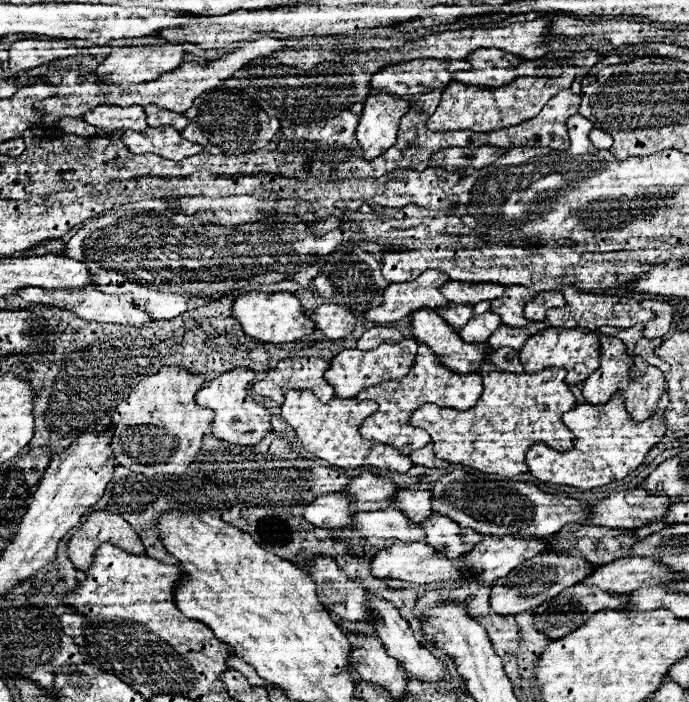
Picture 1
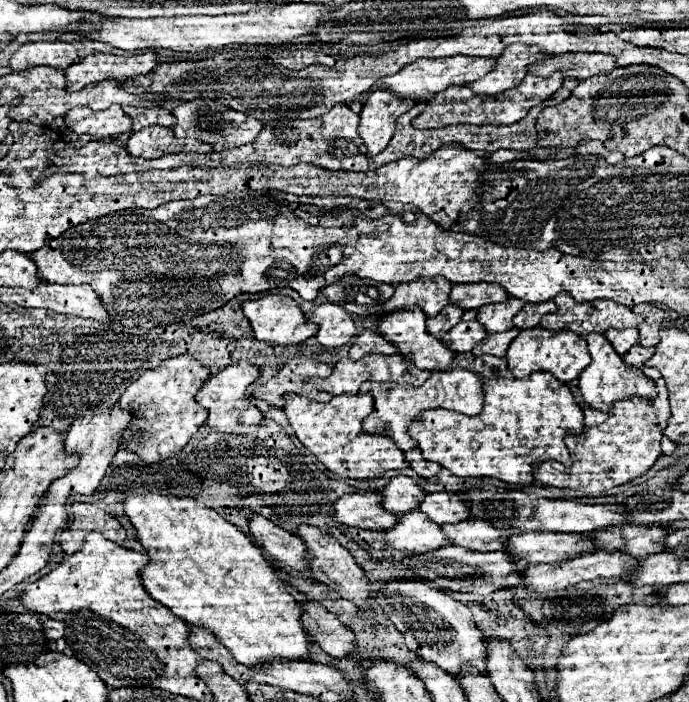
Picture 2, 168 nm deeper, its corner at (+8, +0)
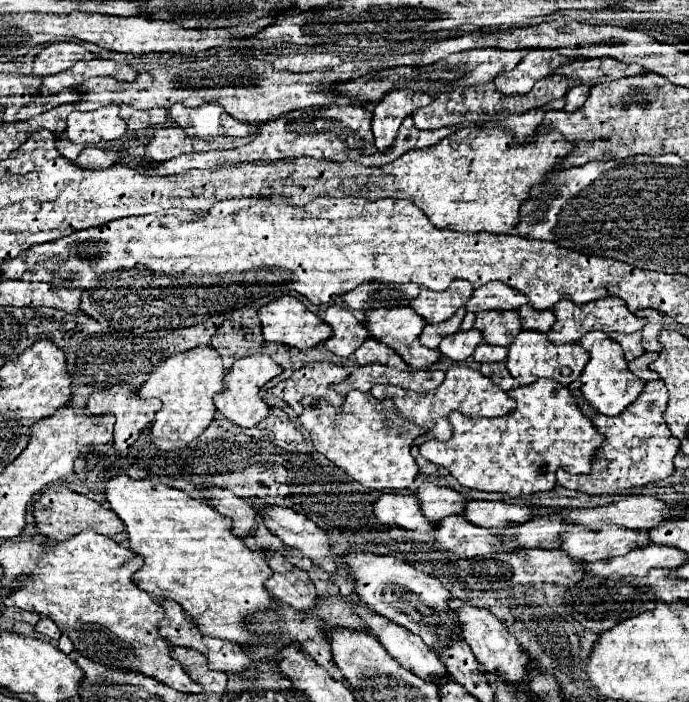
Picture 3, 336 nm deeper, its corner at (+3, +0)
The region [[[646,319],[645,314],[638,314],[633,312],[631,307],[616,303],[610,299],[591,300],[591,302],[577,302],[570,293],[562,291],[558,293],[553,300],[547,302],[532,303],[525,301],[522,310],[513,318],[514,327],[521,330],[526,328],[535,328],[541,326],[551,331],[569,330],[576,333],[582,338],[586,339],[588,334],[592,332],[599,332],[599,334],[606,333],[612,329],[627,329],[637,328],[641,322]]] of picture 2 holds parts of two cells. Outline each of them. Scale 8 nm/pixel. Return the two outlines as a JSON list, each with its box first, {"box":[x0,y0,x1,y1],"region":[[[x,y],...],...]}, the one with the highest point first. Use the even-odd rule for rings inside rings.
[{"box":[539,291,646,339],"region":[[[562,291],[553,298],[553,302],[556,303],[557,310],[554,311],[554,313],[545,314],[544,317],[540,319],[539,326],[551,331],[569,330],[572,333],[582,336],[584,339],[592,332],[599,332],[599,334],[604,335],[604,333],[611,328],[620,330],[637,328],[637,326],[646,319],[645,314],[633,312],[631,307],[616,303],[610,299],[577,302],[570,293]]]},{"box":[513,300,556,330],"region":[[[547,300],[547,302],[541,303],[525,301],[522,310],[518,311],[518,314],[513,318],[514,327],[518,327],[521,330],[535,328],[539,326],[540,319],[545,314],[554,313],[556,310],[556,303],[553,300]]]}]

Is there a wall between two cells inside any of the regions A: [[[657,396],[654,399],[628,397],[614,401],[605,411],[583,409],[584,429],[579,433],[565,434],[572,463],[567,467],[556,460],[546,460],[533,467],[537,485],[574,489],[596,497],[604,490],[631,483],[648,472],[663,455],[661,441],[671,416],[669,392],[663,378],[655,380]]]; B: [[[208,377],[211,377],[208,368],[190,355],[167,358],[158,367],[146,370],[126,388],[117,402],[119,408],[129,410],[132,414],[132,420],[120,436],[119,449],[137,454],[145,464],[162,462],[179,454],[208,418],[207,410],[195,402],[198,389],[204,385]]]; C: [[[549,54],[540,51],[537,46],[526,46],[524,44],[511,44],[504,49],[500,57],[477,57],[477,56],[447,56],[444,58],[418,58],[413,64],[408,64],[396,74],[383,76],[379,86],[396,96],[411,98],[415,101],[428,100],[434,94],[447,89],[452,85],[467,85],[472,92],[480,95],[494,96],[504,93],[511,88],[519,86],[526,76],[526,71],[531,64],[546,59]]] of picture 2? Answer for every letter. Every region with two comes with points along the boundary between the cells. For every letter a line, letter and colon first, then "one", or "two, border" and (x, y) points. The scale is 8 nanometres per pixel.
A: one
B: one
C: two, border (495, 58), (493, 68), (478, 79), (469, 81), (466, 84)

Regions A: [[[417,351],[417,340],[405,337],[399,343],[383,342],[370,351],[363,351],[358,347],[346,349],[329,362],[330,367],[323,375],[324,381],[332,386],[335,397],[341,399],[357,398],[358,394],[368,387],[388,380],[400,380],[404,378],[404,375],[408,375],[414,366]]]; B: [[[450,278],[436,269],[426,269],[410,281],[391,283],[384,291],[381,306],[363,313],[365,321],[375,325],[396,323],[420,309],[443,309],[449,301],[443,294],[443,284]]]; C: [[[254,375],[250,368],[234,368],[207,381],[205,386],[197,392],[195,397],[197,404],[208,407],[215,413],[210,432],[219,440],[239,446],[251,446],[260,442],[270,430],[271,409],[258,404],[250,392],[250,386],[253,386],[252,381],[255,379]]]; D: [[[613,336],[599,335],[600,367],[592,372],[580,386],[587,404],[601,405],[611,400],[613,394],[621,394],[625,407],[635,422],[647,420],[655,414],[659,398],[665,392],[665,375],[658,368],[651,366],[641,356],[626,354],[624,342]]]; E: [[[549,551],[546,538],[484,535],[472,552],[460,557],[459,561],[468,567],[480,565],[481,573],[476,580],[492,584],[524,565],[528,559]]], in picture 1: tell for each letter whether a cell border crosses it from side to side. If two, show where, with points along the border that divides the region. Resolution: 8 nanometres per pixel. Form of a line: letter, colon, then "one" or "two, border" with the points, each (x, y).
A: one
B: one
C: one
D: one
E: one

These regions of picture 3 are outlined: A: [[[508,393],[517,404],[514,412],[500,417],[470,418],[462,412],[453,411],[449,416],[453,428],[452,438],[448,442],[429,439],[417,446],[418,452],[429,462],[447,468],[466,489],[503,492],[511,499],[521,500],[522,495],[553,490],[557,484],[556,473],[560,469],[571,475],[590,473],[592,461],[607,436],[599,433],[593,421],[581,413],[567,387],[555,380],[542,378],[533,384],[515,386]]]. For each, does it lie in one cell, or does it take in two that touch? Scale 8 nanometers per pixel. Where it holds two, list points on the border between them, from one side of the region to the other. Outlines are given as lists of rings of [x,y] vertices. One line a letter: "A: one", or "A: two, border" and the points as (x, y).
A: one

